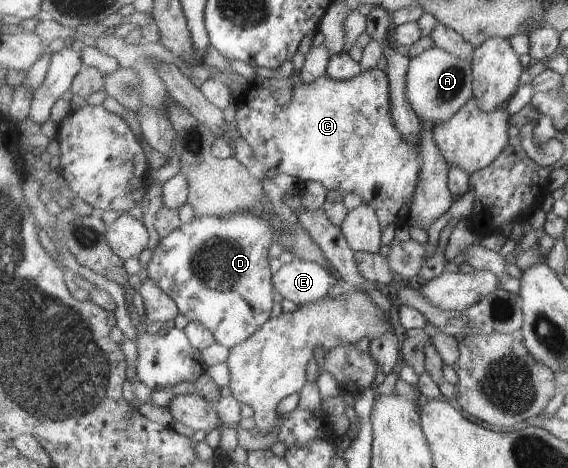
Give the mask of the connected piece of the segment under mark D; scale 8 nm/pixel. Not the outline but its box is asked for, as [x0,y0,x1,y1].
[145,211,276,349]

